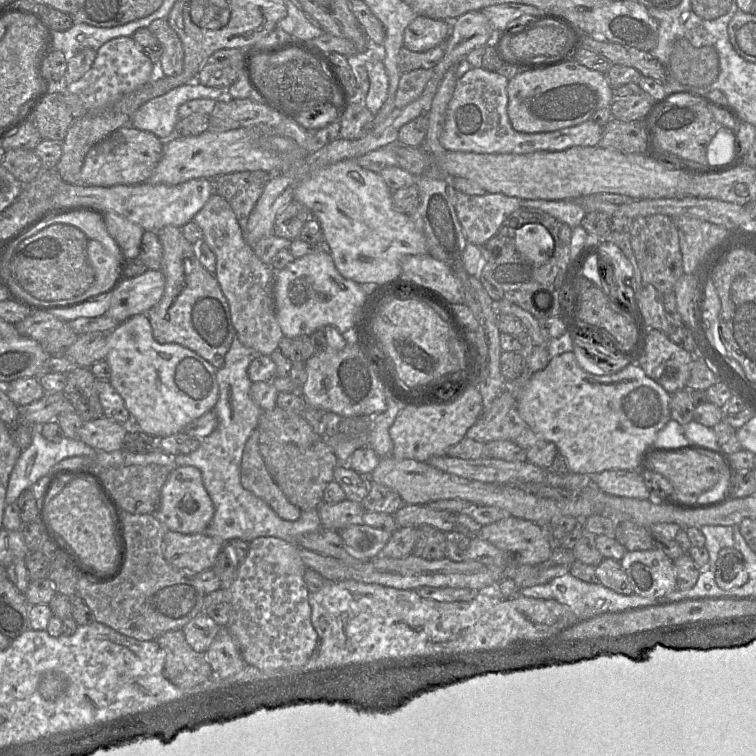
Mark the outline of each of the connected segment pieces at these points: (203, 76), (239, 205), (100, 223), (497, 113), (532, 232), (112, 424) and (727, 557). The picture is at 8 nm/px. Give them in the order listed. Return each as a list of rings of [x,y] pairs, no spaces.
[[[221,49],[212,54],[197,74],[196,82],[207,87],[228,89],[241,70],[247,75],[250,56],[241,49]]]
[[[257,170],[233,172],[213,180],[215,193],[222,196],[231,206],[244,237],[249,215],[271,177],[270,173]]]
[[[94,210],[82,213],[65,214],[48,220],[45,225],[69,224],[85,233],[89,241],[98,241],[109,253],[122,264],[125,262],[116,241],[108,233],[103,214]]]
[[[481,67],[470,69],[457,80],[441,135],[441,144],[447,151],[529,154],[537,151],[558,152],[572,147],[598,146],[603,127],[591,119],[552,132],[524,133],[514,130],[507,112],[508,82],[504,75]]]
[[[528,223],[516,230],[515,246],[525,259],[535,265],[542,265],[551,258],[555,242],[543,225]]]
[[[103,416],[85,422],[79,431],[78,439],[96,450],[111,452],[122,449],[129,429],[129,424],[120,424]]]
[[[735,547],[719,551],[714,568],[714,580],[723,590],[740,587],[747,581],[747,568],[742,554]]]

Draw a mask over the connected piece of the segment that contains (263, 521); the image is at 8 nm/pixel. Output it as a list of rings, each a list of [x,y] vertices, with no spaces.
[[[237,336],[233,339],[231,348],[225,356],[224,365],[216,371],[219,399],[214,411],[218,426],[201,441],[198,449],[187,455],[175,456],[174,462],[176,467],[194,466],[201,472],[204,487],[215,510],[213,518],[203,531],[204,534],[220,538],[224,542],[241,539],[250,543],[258,537],[277,537],[297,545],[299,536],[323,528],[318,509],[301,511],[298,519],[285,520],[263,499],[246,490],[241,484],[244,447],[253,430],[257,428],[262,412],[250,396],[252,382],[248,378],[251,362],[260,355],[256,350],[244,346]]]

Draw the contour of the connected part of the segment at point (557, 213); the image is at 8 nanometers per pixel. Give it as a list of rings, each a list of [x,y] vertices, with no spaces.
[[[521,199],[521,205],[525,208],[541,210],[571,228],[581,225],[586,215],[582,205],[574,200]]]

